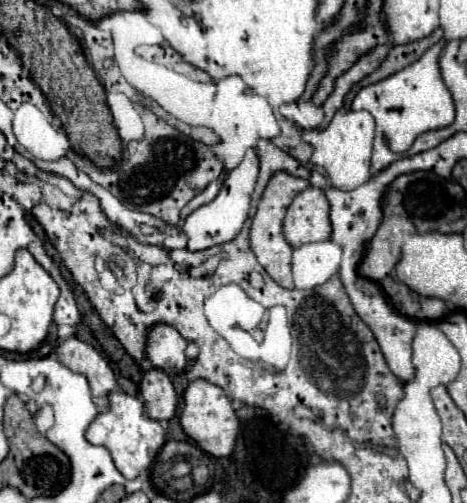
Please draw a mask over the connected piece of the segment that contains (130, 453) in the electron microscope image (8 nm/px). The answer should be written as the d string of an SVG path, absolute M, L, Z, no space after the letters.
M113 391L109 395L109 401L111 401L109 411L97 415L97 419L87 429L85 437L95 445L107 447L121 475L125 479L135 479L143 469L147 469L153 463L153 457L165 443L165 429L161 427L159 421L147 415L145 401L141 397L133 397L123 391Z

